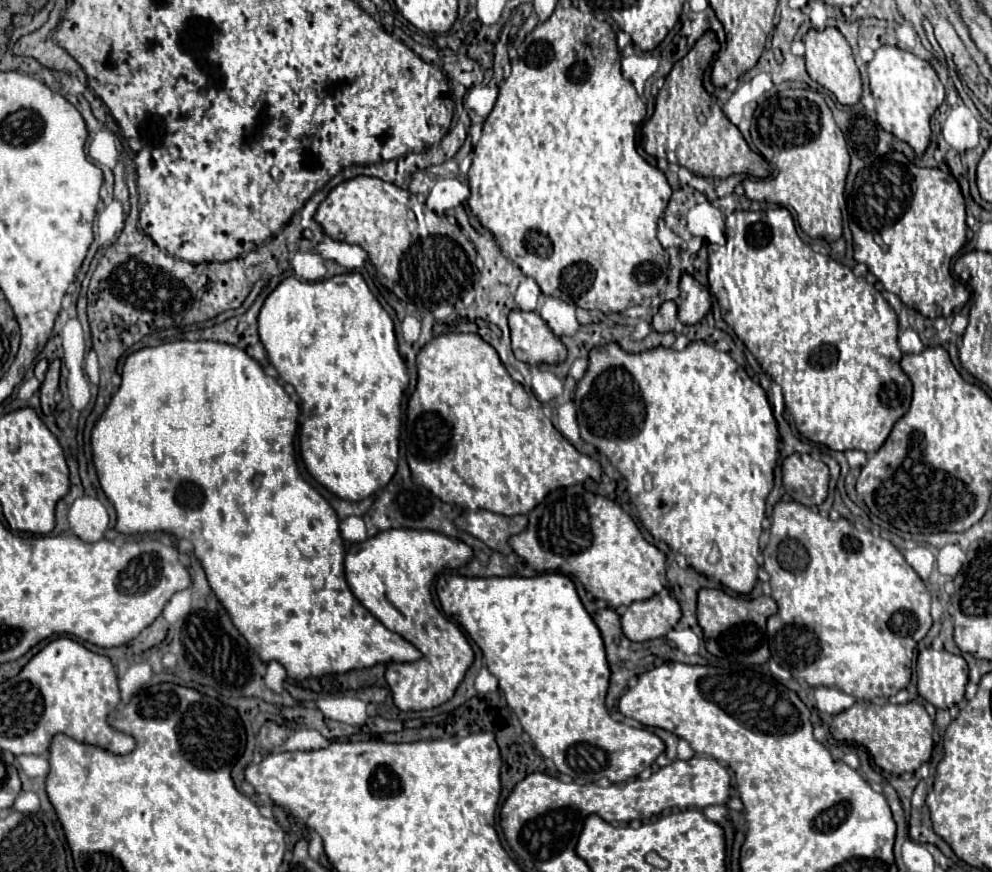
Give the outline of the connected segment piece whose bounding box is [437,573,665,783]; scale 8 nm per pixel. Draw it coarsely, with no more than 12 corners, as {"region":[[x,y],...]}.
{"region":[[563,573],[437,579],[543,757],[575,783],[665,753],[613,721]]}

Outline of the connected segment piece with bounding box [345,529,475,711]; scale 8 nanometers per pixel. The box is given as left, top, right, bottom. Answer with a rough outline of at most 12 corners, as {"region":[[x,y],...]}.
{"region":[[435,531],[353,543],[353,595],[423,653],[389,662],[401,711],[449,701],[475,653],[431,599],[471,559]]}

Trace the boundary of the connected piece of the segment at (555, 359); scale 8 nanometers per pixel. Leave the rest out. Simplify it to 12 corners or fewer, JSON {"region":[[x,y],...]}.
{"region":[[511,311],[513,353],[561,363],[565,345],[535,311]]}

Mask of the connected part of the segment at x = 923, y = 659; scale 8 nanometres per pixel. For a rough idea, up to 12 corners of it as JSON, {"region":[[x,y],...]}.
{"region":[[927,647],[918,694],[937,709],[963,701],[967,663]]}

